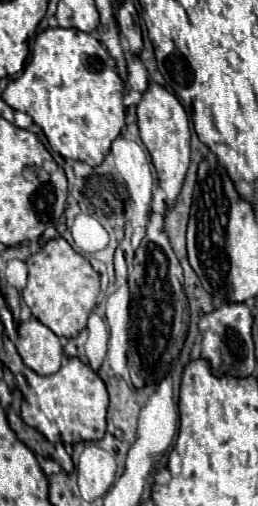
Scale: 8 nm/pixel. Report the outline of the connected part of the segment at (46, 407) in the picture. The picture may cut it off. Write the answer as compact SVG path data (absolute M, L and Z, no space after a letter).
M68 358L68 360L64 360L62 368L56 374L38 376L38 374L34 374L34 371L28 370L26 380L28 380L28 391L32 394L30 398L36 395L36 405L32 405L32 399L30 399L31 406L24 406L20 412L22 420L28 426L40 430L52 443L60 441L76 444L76 442L84 442L84 440L88 440L88 442L102 440L107 429L108 391L102 378L88 364L80 362L78 358Z

